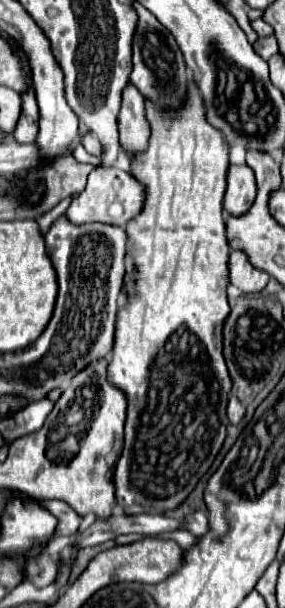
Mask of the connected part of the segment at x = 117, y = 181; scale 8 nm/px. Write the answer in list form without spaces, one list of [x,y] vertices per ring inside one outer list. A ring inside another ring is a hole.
[[[94,168],[88,176],[84,192],[72,198],[72,204],[66,210],[66,218],[72,220],[72,224],[100,222],[126,228],[126,224],[136,218],[136,214],[140,214],[140,208],[144,208],[144,194],[144,184],[140,184],[130,172],[120,168]]]

